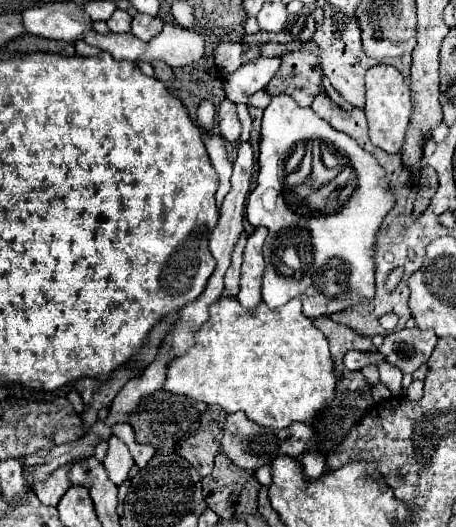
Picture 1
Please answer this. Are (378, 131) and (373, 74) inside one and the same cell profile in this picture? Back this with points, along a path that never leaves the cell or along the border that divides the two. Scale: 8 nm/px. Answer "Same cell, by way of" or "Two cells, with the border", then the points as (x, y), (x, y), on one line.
Same cell, by way of (376, 102)

